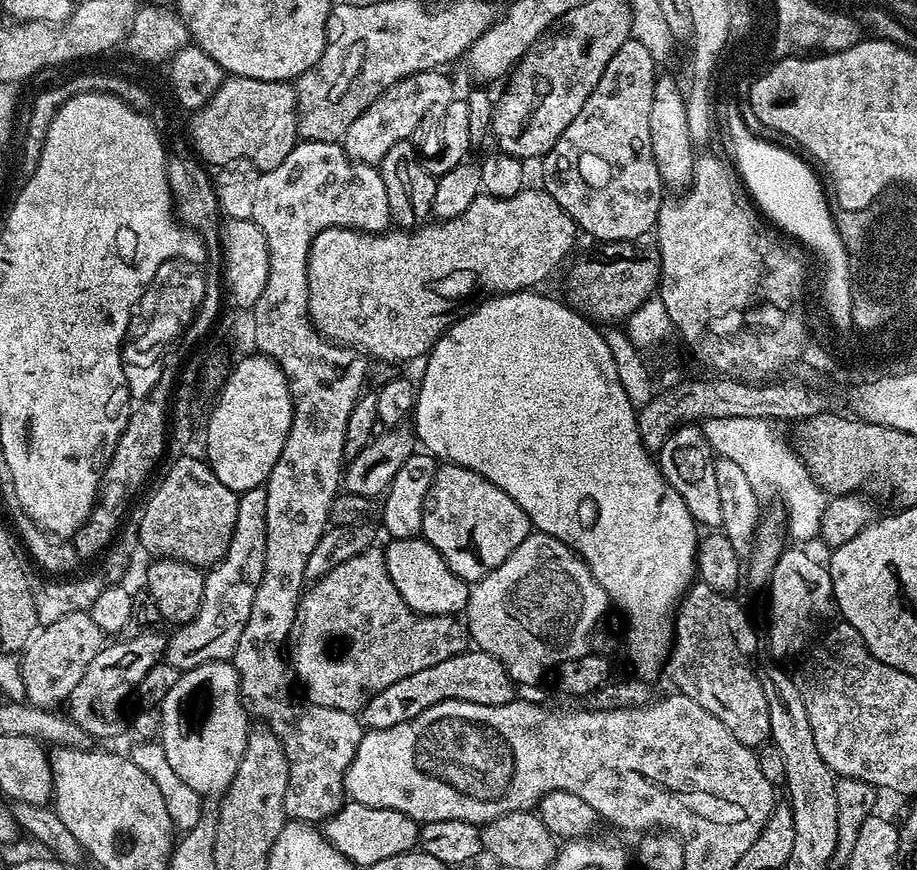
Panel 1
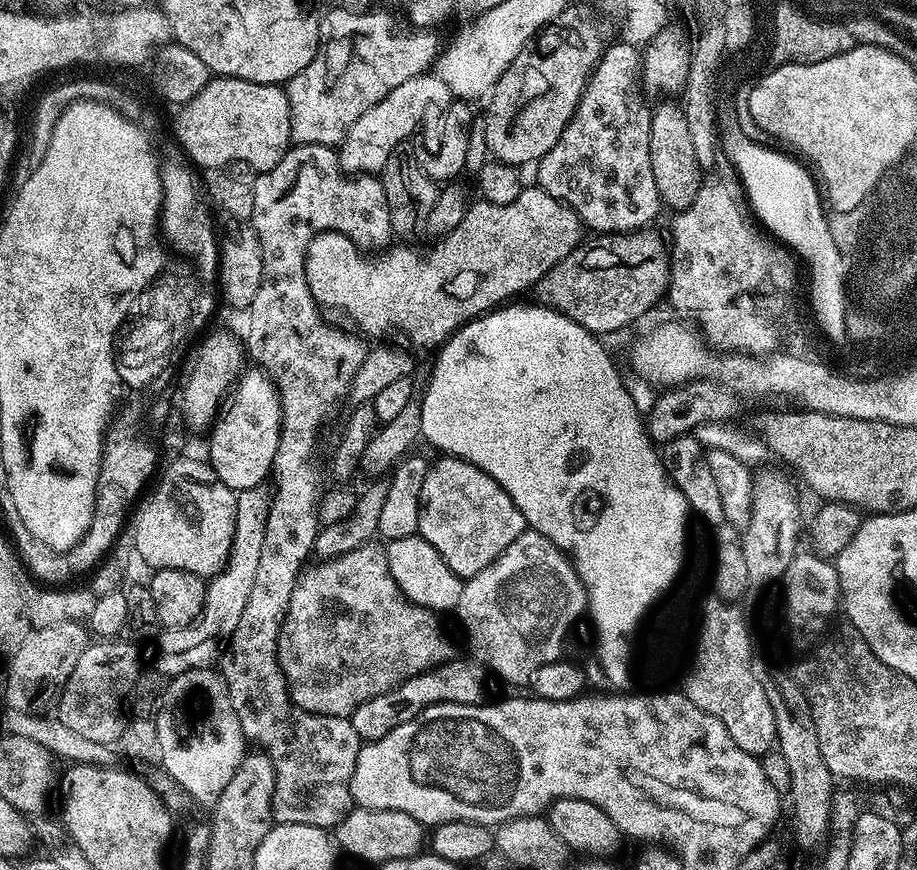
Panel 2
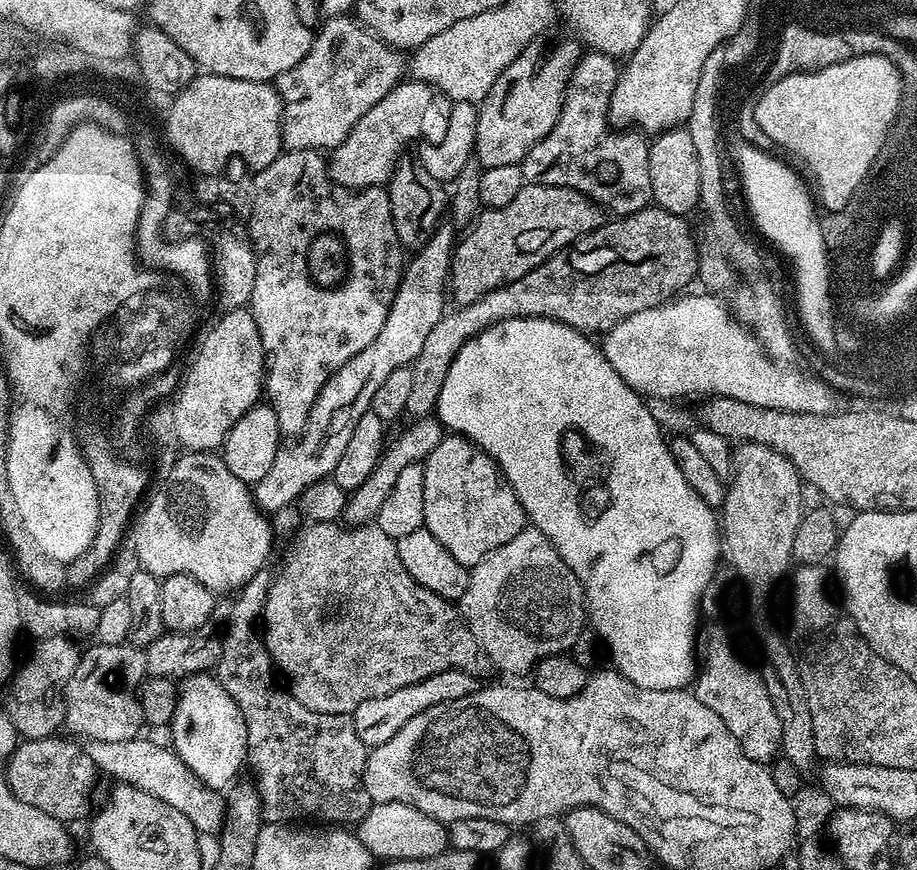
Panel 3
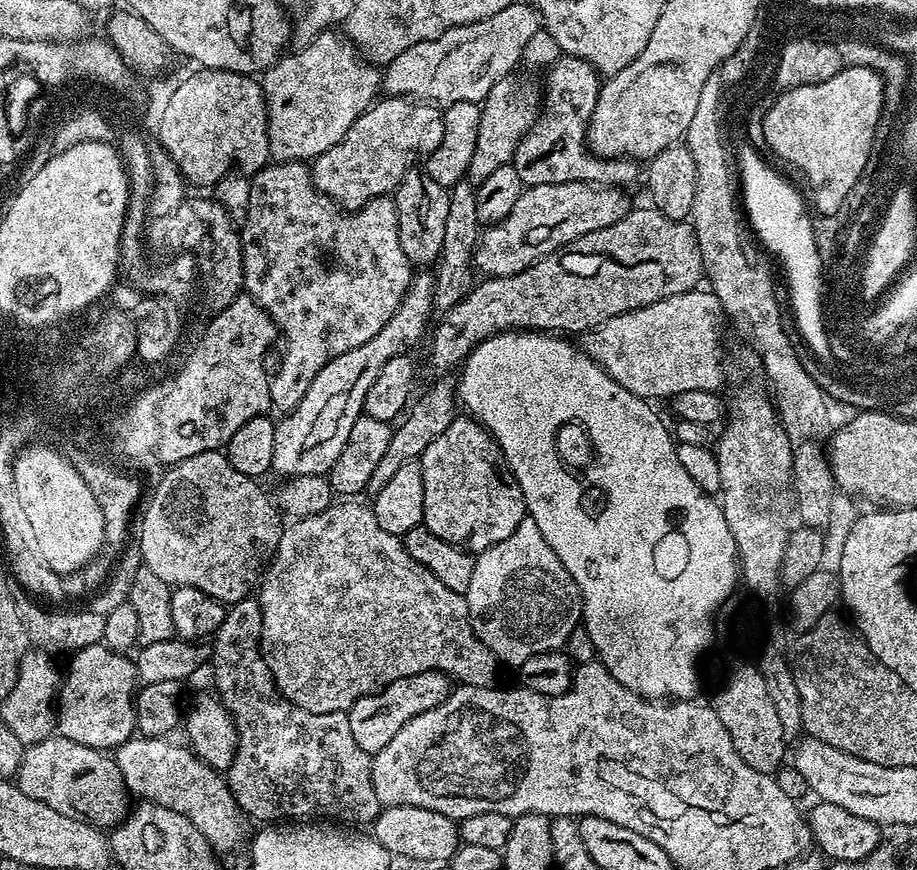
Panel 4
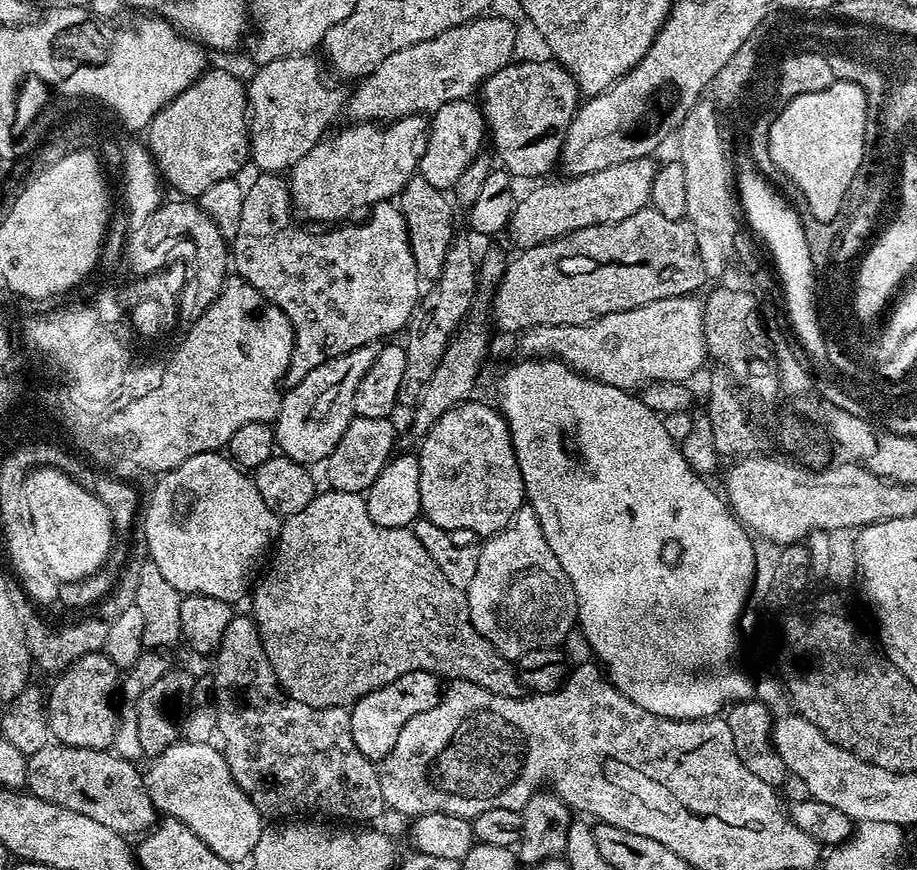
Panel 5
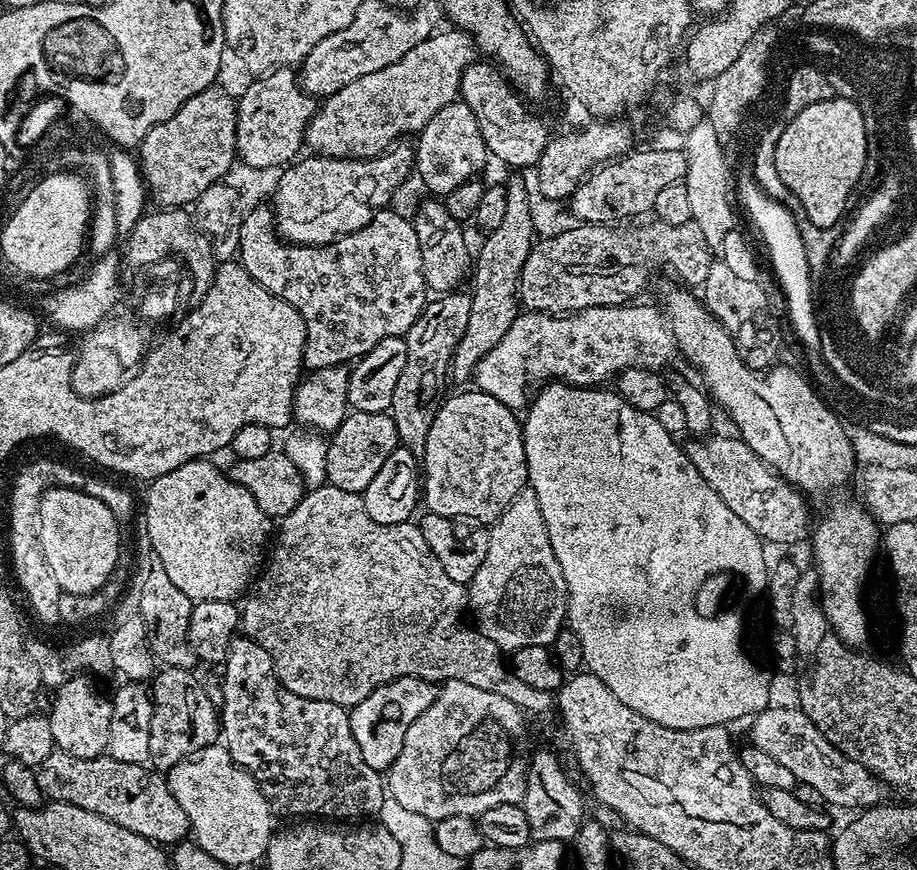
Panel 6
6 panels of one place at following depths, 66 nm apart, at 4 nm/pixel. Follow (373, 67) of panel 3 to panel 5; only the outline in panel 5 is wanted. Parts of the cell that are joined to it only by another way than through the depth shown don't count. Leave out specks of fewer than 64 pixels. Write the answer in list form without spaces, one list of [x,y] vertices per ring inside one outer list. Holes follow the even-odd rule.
[[[309,54],[306,56],[287,56],[286,58],[271,60],[270,62],[259,65],[259,67],[255,69],[257,72],[253,74],[252,81],[250,79],[247,81],[246,91],[248,93],[248,111],[250,113],[250,160],[253,165],[256,163],[257,166],[260,167],[259,171],[261,173],[280,174],[285,170],[291,170],[298,162],[298,158],[310,154],[310,150],[314,150],[314,146],[329,135],[330,129],[328,129],[328,127],[339,118],[340,112],[342,116],[342,109],[346,104],[345,93],[342,94],[338,89],[331,88],[331,86],[324,81],[325,69],[322,67],[322,64],[322,69],[320,69],[320,64],[315,60],[316,58],[315,55]]]

